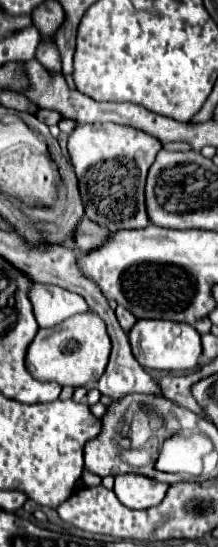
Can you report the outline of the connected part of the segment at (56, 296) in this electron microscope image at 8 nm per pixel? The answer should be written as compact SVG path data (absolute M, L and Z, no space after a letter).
M33 284L31 300L35 318L41 328L53 328L75 314L89 312L83 296L71 294L70 291L51 284Z

